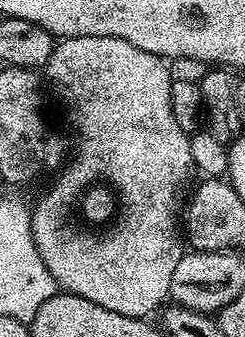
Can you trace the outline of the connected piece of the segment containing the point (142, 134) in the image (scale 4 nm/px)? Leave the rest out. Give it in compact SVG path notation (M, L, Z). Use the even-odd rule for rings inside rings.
M68 36L68 37L66 37L66 38L63 38L63 39L60 39L60 40L59 40L59 41L58 41L58 43L56 43L56 45L55 45L55 49L54 49L54 50L53 50L53 54L52 54L52 55L51 55L51 57L50 57L50 58L49 58L49 62L48 62L48 63L47 63L47 66L46 66L46 69L45 69L45 80L46 80L46 83L47 83L47 84L48 84L48 85L50 85L50 84L49 84L49 83L51 83L51 84L52 84L52 86L53 86L53 87L55 87L55 92L56 92L56 94L57 94L57 95L59 95L59 96L60 96L60 98L61 98L61 99L63 99L63 104L64 104L64 106L65 106L65 107L67 107L67 116L68 116L68 118L69 118L69 119L71 119L71 124L72 124L72 126L73 126L73 127L75 127L75 136L76 136L76 138L77 138L77 139L79 139L79 141L77 141L77 142L76 142L76 144L75 144L75 157L73 157L73 158L72 158L72 160L71 160L71 157L70 157L70 159L68 159L68 160L67 160L67 161L66 161L66 164L65 164L65 167L64 167L64 168L63 168L63 169L62 169L62 171L60 171L60 172L59 172L59 173L58 173L58 175L59 175L59 174L60 174L60 176L59 176L59 177L57 177L57 178L56 178L56 180L55 180L55 185L53 185L53 186L52 186L52 188L51 188L51 189L49 189L49 190L48 190L48 192L47 192L47 193L45 193L45 194L44 194L44 196L43 196L43 197L41 197L41 198L40 198L40 200L39 200L39 205L37 205L37 206L36 206L36 205L34 205L34 208L33 208L33 211L32 211L32 214L31 214L31 233L32 233L32 234L33 234L33 242L34 242L34 243L35 243L35 245L36 245L36 246L37 246L37 250L38 250L38 251L39 251L39 253L40 253L40 254L41 254L41 258L42 258L42 259L43 259L43 261L44 261L44 262L45 262L45 266L46 266L46 267L47 267L47 269L48 269L48 270L49 270L49 274L53 274L53 278L54 278L54 279L55 279L55 282L56 282L56 285L58 285L58 287L59 287L59 288L60 288L60 289L62 289L62 291L65 291L65 292L71 292L71 293L72 293L72 294L73 294L73 295L75 295L75 296L80 296L80 297L81 297L81 298L89 298L89 302L97 302L97 306L105 306L105 310L117 310L117 314L125 314L125 315L126 315L126 316L138 316L138 317L140 317L140 318L147 318L147 317L150 317L150 315L149 315L149 314L150 314L150 312L151 312L151 311L153 311L153 310L154 310L154 308L155 308L155 307L157 307L157 308L156 308L156 309L158 309L158 308L159 308L159 307L160 307L160 305L162 305L162 304L163 304L163 303L164 303L164 301L163 301L163 302L162 302L162 300L163 300L163 299L164 299L164 300L165 300L165 301L166 301L166 300L167 300L167 299L168 299L168 297L170 297L170 295L171 295L171 283L172 283L172 282L173 282L173 269L174 269L174 268L176 268L176 266L177 266L177 262L181 262L181 258L182 258L182 257L183 257L183 254L184 254L184 251L185 251L185 240L184 240L184 237L183 237L183 236L182 236L182 235L181 235L181 200L180 200L180 204L179 204L179 195L181 195L181 194L182 194L182 192L183 192L183 191L185 191L185 192L184 192L184 193L186 193L186 192L187 192L187 191L188 191L188 188L187 188L187 179L189 179L189 178L190 178L190 176L193 176L193 165L192 165L192 163L191 163L191 151L190 151L190 150L189 150L189 142L190 142L190 141L191 141L191 137L190 137L190 135L189 135L189 134L188 134L188 132L186 132L186 131L185 131L185 130L181 130L181 126L177 126L177 118L173 118L173 110L172 110L172 109L171 109L171 82L172 82L172 79L173 79L173 73L171 73L171 72L170 72L170 70L169 70L169 69L167 69L167 64L168 64L168 61L167 61L167 60L166 60L166 59L164 59L164 57L162 57L162 56L154 56L154 55L153 55L153 54L149 54L149 50L141 50L141 49L140 49L140 48L138 48L138 47L137 47L137 46L133 46L133 42L125 42L125 38L113 38L113 37L112 37L112 36ZM100 182L102 182L102 183L103 183L103 184L104 184L104 185L106 185L106 187L107 187L107 188L108 188L108 189L110 189L110 191L111 191L111 192L112 192L112 193L114 193L114 195L115 195L115 196L116 196L116 197L117 197L117 215L116 215L116 216L115 216L115 217L114 217L114 220L113 220L113 223L112 223L112 224L111 224L111 225L110 225L110 227L108 227L108 228L107 228L107 229L106 229L106 230L92 230L92 229L91 229L91 228L90 228L90 227L87 227L87 226L82 226L82 227L83 227L83 228L78 228L78 226L77 226L77 225L75 225L75 224L71 224L71 207L73 207L73 206L74 206L74 204L75 204L75 207L76 207L76 204L77 204L77 201L78 201L78 200L79 200L79 199L80 199L80 196L81 196L81 193L82 193L82 192L83 192L83 191L84 191L84 190L86 190L86 189L88 189L88 188L90 188L90 187L92 187L92 186L95 186L95 185L98 185L98 184L99 184L99 183L100 183Z

